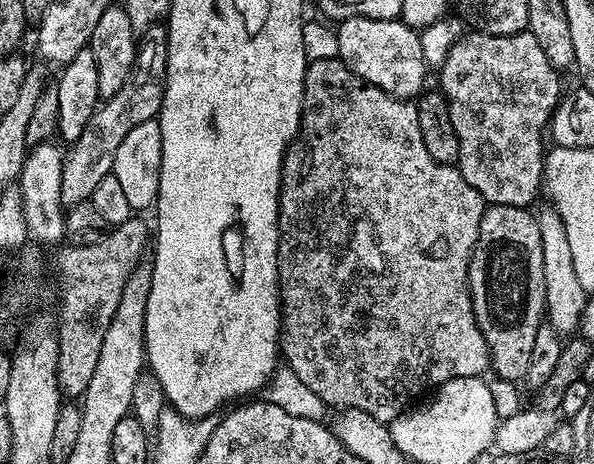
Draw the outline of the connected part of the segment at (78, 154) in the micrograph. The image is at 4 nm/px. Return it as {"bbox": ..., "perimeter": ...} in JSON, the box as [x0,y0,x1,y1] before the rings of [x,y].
{"bbox":[60,36,166,206],"perimeter":[[[161,36],[154,37],[137,46],[134,66],[130,68],[128,79],[116,95],[105,98],[98,110],[88,119],[88,127],[80,131],[80,139],[69,146],[62,162],[62,182],[60,195],[63,206],[81,205],[89,202],[94,190],[105,176],[112,174],[113,160],[117,147],[132,127],[157,118],[162,110],[162,100],[166,90],[166,42]]]}

